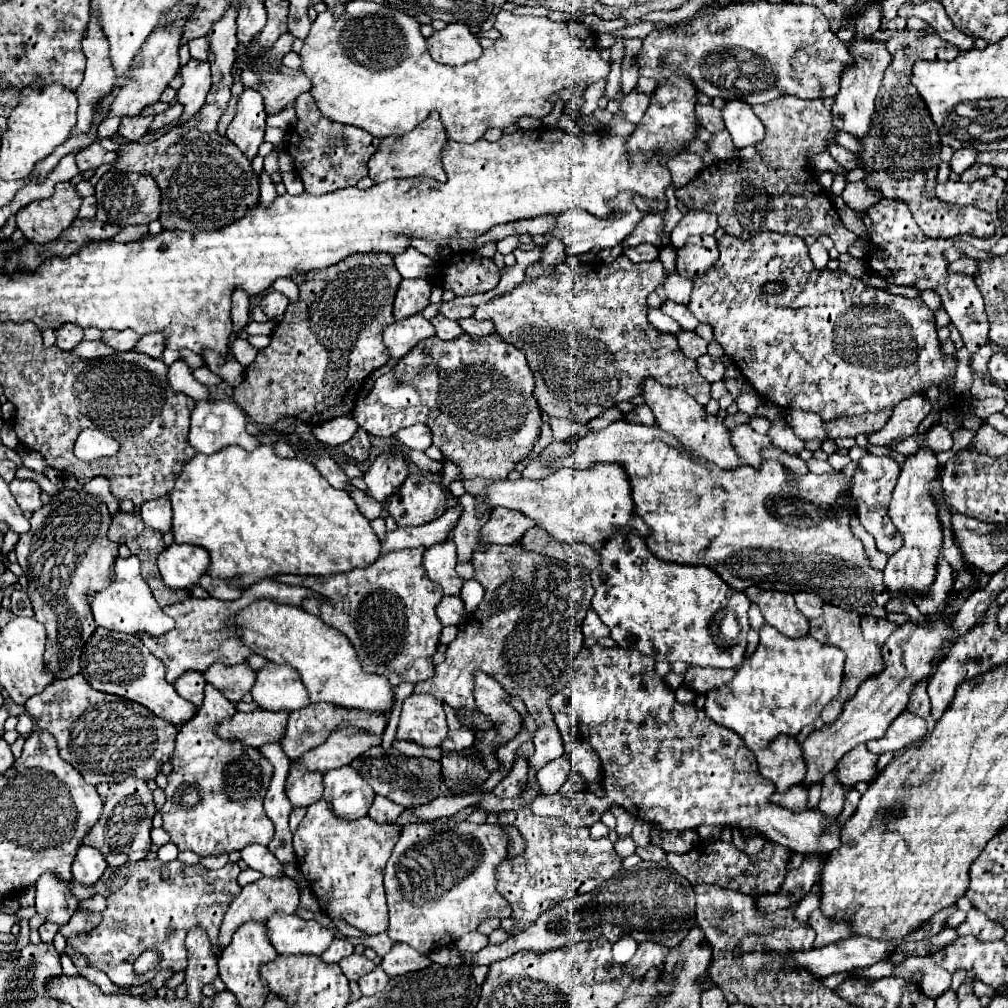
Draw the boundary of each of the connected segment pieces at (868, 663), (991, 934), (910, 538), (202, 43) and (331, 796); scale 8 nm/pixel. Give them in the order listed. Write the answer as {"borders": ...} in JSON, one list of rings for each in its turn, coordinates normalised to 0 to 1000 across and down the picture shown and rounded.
{"borders":[[[[822,599],[816,601],[816,611],[814,611],[814,613],[803,617],[803,629],[805,629],[809,635],[816,637],[816,639],[824,639],[824,641],[834,643],[834,645],[838,647],[838,651],[840,651],[840,653],[838,653],[838,669],[836,669],[834,687],[832,687],[832,690],[830,690],[822,700],[818,700],[818,704],[814,706],[814,714],[816,714],[818,718],[824,718],[824,716],[830,714],[830,708],[834,708],[834,700],[850,687],[852,679],[854,679],[858,673],[874,667],[874,661],[876,661],[874,643],[872,643],[868,637],[860,637],[860,635],[856,633],[854,623],[852,623],[852,611],[850,611],[850,609],[838,607],[836,603],[822,601]]],[[[961,903],[959,905],[959,913],[949,921],[949,925],[955,927],[965,927],[967,931],[975,933],[975,935],[985,935],[985,933],[993,933],[997,929],[997,921],[985,913],[981,913],[977,907],[973,907],[971,903]]],[[[914,444],[908,452],[902,452],[894,462],[890,482],[882,500],[882,514],[896,534],[896,542],[882,552],[876,565],[876,577],[884,593],[918,593],[922,581],[930,571],[930,556],[934,552],[934,520],[930,518],[930,506],[926,506],[926,494],[922,494],[922,474],[930,470],[930,454],[926,446]]],[[[199,36],[195,40],[189,40],[188,42],[188,52],[189,52],[191,58],[203,60],[207,56],[207,38],[205,36]]],[[[348,760],[326,764],[326,768],[320,770],[320,780],[322,794],[328,796],[332,810],[338,813],[354,813],[364,810],[364,804],[372,792],[370,782]]]]}

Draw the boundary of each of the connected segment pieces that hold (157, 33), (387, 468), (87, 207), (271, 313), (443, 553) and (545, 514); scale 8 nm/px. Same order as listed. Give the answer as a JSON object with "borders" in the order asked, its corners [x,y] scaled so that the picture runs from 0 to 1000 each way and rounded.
{"borders":[[[[178,16],[168,24],[156,26],[152,30],[152,34],[148,36],[148,44],[144,44],[144,50],[140,52],[140,58],[136,58],[136,62],[132,63],[132,81],[128,81],[128,85],[124,85],[124,89],[120,89],[120,93],[116,93],[116,101],[112,101],[112,109],[110,115],[136,115],[140,113],[140,109],[152,101],[158,99],[160,91],[168,85],[168,81],[174,77],[176,69],[178,69],[178,44],[180,44],[180,34],[184,28],[186,18]]],[[[380,448],[372,454],[368,464],[362,468],[362,480],[364,480],[364,492],[382,498],[394,480],[398,480],[406,470],[404,456],[398,448]]],[[[86,194],[86,196],[82,196],[82,202],[76,210],[76,216],[94,216],[94,208],[96,208],[94,194]]],[[[269,286],[269,288],[265,288],[265,290],[261,292],[257,304],[261,306],[261,310],[263,310],[267,315],[273,315],[273,313],[279,313],[279,312],[283,310],[283,306],[287,304],[287,296]]],[[[449,538],[432,540],[424,544],[420,550],[420,563],[426,575],[436,579],[439,583],[439,589],[447,591],[455,591],[459,581],[459,573],[453,571],[451,560],[453,560],[453,548]]],[[[588,460],[580,466],[572,464],[555,464],[553,468],[545,470],[543,474],[537,476],[525,476],[525,474],[515,474],[515,476],[487,476],[487,474],[477,474],[471,472],[471,476],[463,476],[461,472],[455,472],[459,478],[461,486],[469,492],[479,496],[483,502],[499,502],[505,506],[515,506],[517,510],[525,512],[527,516],[533,518],[533,522],[541,524],[551,536],[555,538],[580,538],[594,546],[598,538],[608,530],[608,526],[622,528],[622,516],[628,510],[628,494],[626,494],[626,482],[624,482],[624,470],[616,460]]]]}

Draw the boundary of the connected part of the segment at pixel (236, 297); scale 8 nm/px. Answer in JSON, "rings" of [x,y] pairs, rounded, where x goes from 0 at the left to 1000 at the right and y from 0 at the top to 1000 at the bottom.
{"rings":[[[233,286],[229,292],[231,306],[229,306],[229,317],[231,317],[231,329],[235,331],[239,325],[247,321],[247,292],[241,286]]]}

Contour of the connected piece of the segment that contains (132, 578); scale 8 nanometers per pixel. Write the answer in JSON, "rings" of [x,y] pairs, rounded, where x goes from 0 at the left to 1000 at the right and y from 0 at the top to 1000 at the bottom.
{"rings":[[[134,552],[128,554],[116,554],[114,556],[114,575],[108,583],[96,587],[90,591],[90,605],[96,621],[122,627],[122,629],[150,629],[150,631],[162,631],[164,627],[172,625],[174,617],[160,605],[160,601],[154,597],[148,579],[140,571],[140,558]]]}

